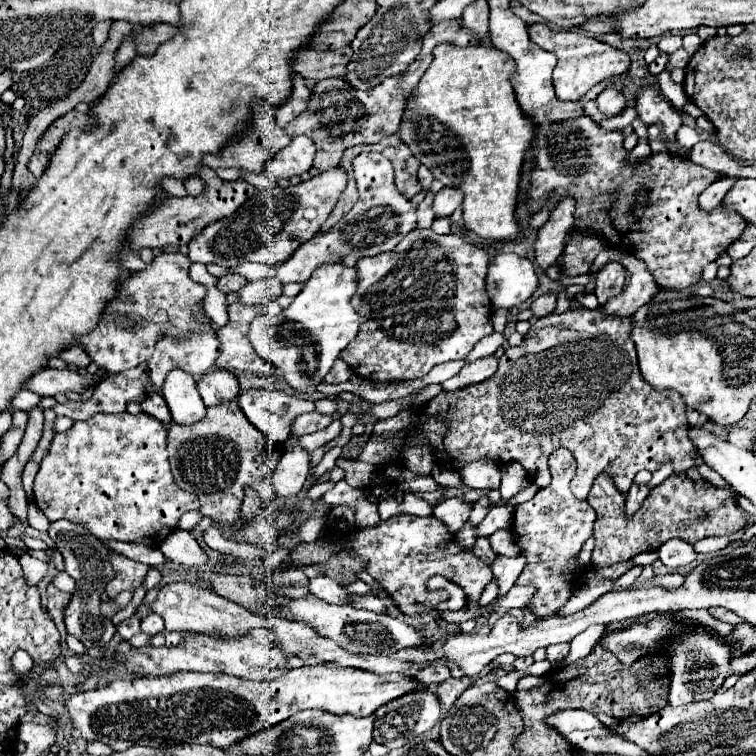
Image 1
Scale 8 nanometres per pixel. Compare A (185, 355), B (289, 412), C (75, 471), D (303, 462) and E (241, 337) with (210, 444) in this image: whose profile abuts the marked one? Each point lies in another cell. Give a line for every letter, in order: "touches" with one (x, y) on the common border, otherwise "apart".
A: apart
B: touches (255, 426)
C: touches (172, 475)
D: touches (272, 475)
E: apart

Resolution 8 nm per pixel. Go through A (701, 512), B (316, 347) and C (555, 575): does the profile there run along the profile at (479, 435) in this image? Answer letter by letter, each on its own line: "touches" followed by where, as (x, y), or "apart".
A: touches (611, 479)
B: apart
C: touches (574, 473)

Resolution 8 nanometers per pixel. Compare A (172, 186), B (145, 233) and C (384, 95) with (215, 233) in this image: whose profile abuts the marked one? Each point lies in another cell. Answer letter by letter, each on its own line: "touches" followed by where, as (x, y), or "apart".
A: apart
B: touches (221, 218)
C: touches (328, 169)

